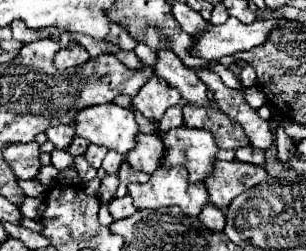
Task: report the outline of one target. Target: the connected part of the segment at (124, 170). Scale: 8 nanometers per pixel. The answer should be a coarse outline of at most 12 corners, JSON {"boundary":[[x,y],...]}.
{"boundary":[[128,162],[118,170],[116,198],[126,196],[130,182],[146,182],[150,176],[136,172]]}

